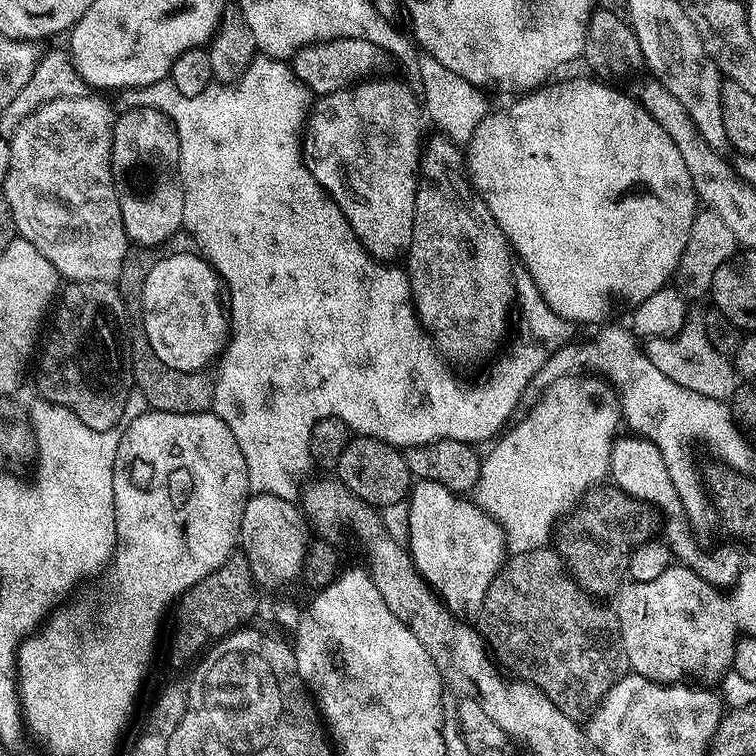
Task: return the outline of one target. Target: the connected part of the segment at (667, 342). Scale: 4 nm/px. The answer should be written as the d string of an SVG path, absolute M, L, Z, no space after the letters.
M693 311L679 334L669 337L649 337L644 346L647 357L659 371L680 386L705 394L708 398L727 401L740 383L733 361L711 345L706 336L704 315Z

